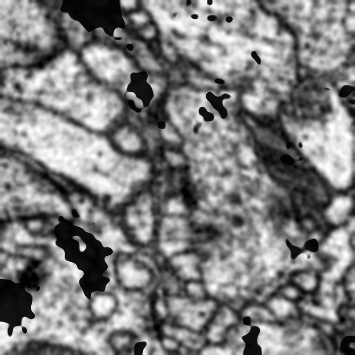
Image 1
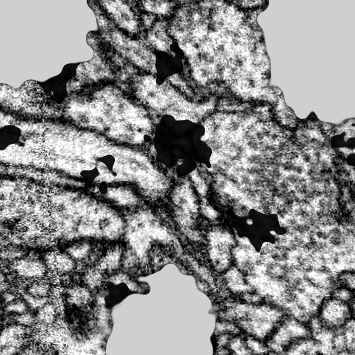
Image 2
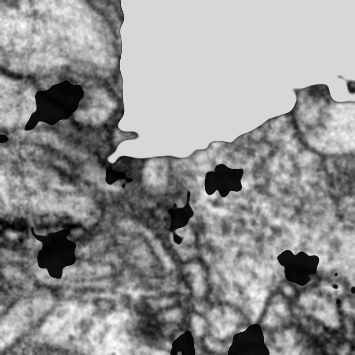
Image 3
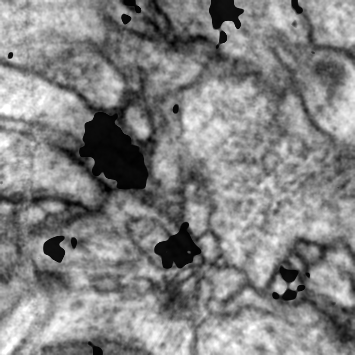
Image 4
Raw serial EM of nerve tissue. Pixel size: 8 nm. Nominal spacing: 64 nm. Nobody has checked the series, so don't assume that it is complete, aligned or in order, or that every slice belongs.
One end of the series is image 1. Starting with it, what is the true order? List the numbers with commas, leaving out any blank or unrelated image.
1, 2, 4, 3

